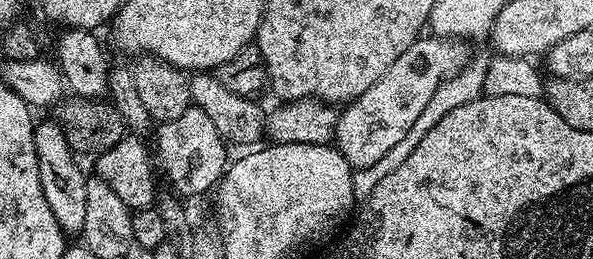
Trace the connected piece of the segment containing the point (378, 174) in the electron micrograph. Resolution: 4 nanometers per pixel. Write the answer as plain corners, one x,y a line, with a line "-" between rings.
474,56
458,73
442,82
440,88
436,88
432,100
428,100
428,108
424,108
424,112
420,112
416,124
412,124
412,128
408,128
404,140
400,140
400,144
396,144
396,148
391,148
381,160
376,160
376,164
363,170
354,170
355,199
365,200
368,196
372,196
372,188
376,188
376,184
380,184
380,180
384,180
384,176
388,176
388,172
400,168
400,164
404,164
404,160
408,160
408,156
412,156
412,148
416,148
416,144
420,144
420,140
424,140
424,136
428,136
428,128
436,128
436,124
440,120
444,120
444,116
448,116
448,112
452,112
452,108
456,108
460,104
468,104
472,99
479,97
487,87
487,69
488,62

